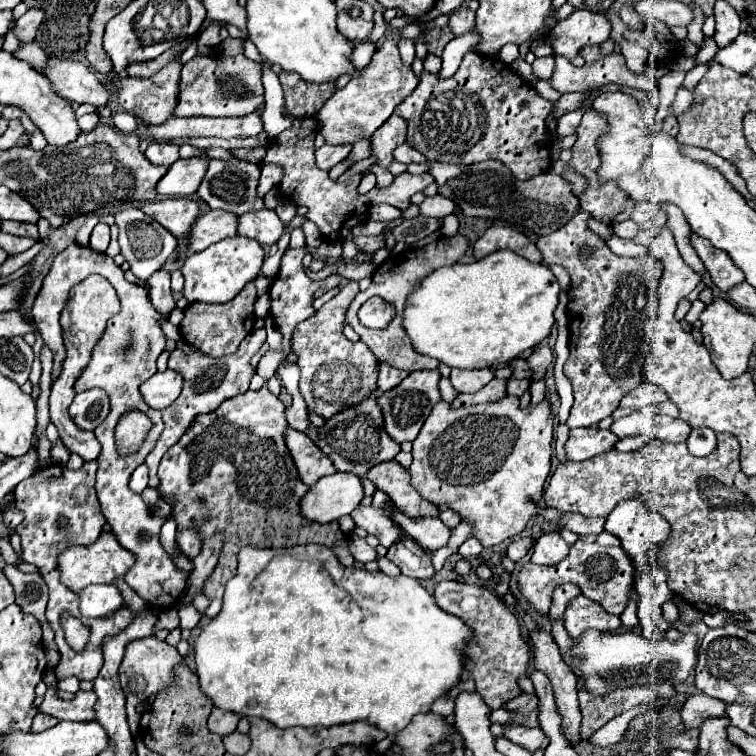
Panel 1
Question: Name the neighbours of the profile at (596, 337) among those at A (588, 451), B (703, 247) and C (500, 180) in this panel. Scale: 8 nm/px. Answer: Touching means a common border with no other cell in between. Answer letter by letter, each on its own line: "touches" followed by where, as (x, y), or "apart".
A: touches (583, 427)
B: apart
C: touches (559, 228)

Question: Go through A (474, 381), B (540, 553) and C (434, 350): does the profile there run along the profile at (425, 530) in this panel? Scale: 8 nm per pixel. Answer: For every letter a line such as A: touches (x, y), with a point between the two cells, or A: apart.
A: apart
B: apart
C: apart

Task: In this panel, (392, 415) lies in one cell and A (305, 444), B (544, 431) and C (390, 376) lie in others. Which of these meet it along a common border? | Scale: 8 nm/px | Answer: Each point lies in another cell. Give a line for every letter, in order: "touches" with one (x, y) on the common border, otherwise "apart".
A: apart
B: touches (425, 419)
C: touches (395, 385)

